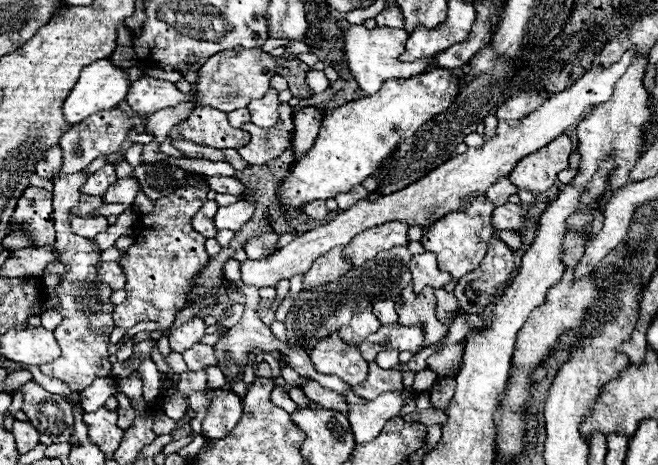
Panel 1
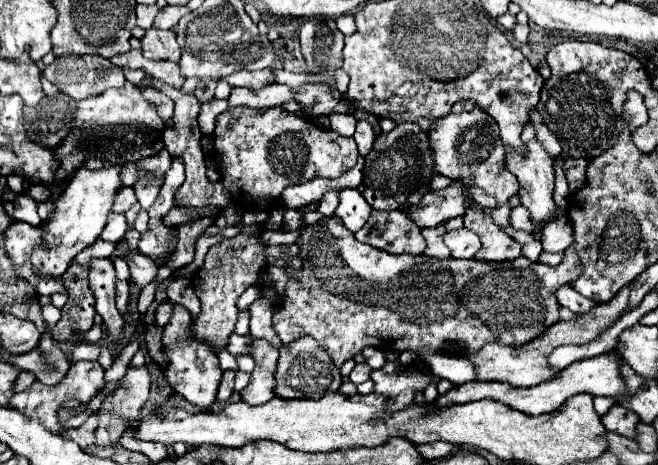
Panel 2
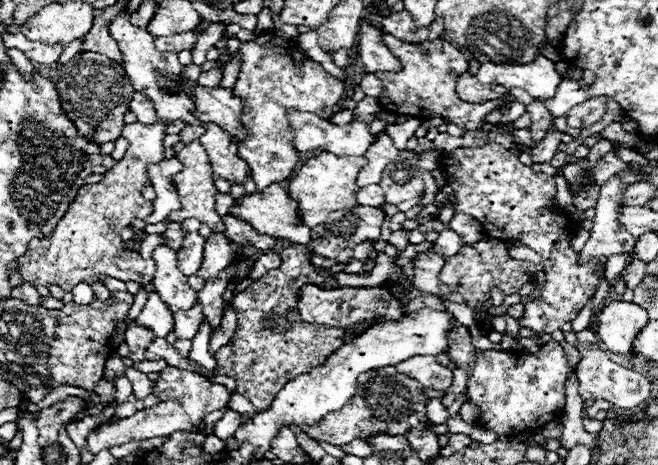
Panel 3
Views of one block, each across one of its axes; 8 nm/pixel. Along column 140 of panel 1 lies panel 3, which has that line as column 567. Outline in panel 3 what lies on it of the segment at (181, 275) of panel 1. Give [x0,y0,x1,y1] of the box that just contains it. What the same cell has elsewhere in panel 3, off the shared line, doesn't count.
[442,126,606,334]

